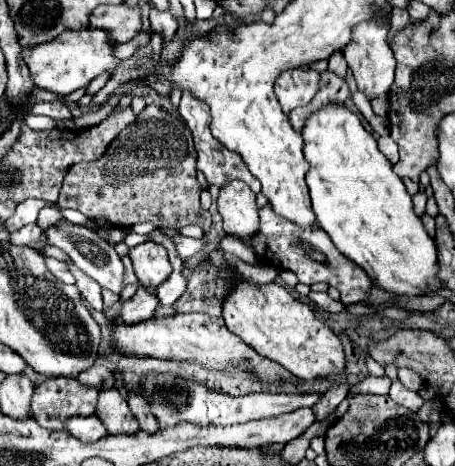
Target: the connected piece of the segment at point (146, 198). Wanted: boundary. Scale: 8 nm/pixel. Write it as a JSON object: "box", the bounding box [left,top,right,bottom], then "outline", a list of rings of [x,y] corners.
{"box":[60,105,212,233],"outline":[[[148,105],[108,147],[98,163],[78,163],[62,183],[60,207],[84,213],[88,219],[106,219],[114,227],[132,227],[150,221],[156,227],[180,229],[200,225],[210,233],[212,217],[200,207],[200,183],[196,181],[196,151],[192,133],[178,113],[166,113]]]}

